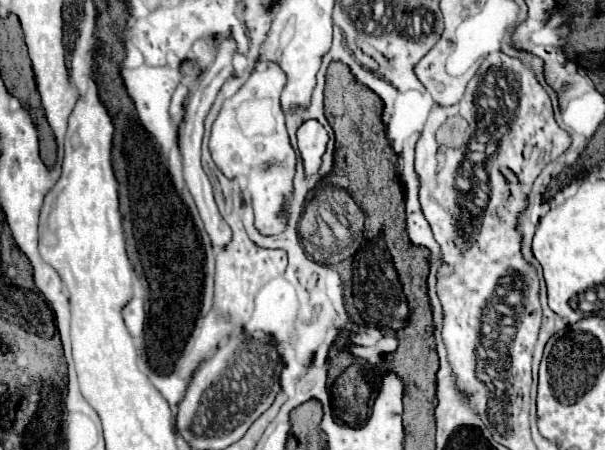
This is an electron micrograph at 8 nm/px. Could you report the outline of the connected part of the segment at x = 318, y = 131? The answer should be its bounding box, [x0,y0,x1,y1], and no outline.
[297,119,329,175]

